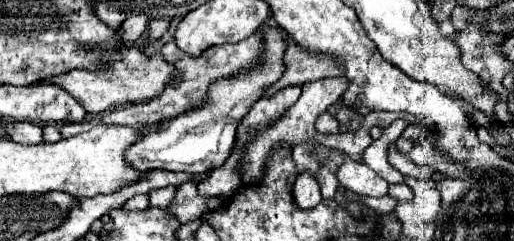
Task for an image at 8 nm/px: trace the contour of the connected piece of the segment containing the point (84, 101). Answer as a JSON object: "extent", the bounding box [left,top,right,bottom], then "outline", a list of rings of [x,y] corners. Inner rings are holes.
{"extent":[34,49,174,115],"outline":[[[122,49],[122,51],[116,51],[116,53],[104,55],[102,63],[110,63],[110,67],[106,71],[72,69],[70,73],[62,73],[62,75],[56,75],[56,77],[40,79],[34,85],[40,85],[40,83],[58,85],[58,87],[66,89],[88,113],[98,115],[102,111],[108,111],[110,107],[116,107],[116,105],[122,105],[122,103],[148,101],[148,99],[160,95],[160,91],[174,77],[174,67],[170,63],[164,63],[160,53],[148,59],[144,53],[140,53],[136,49],[126,49],[126,51]]]}

